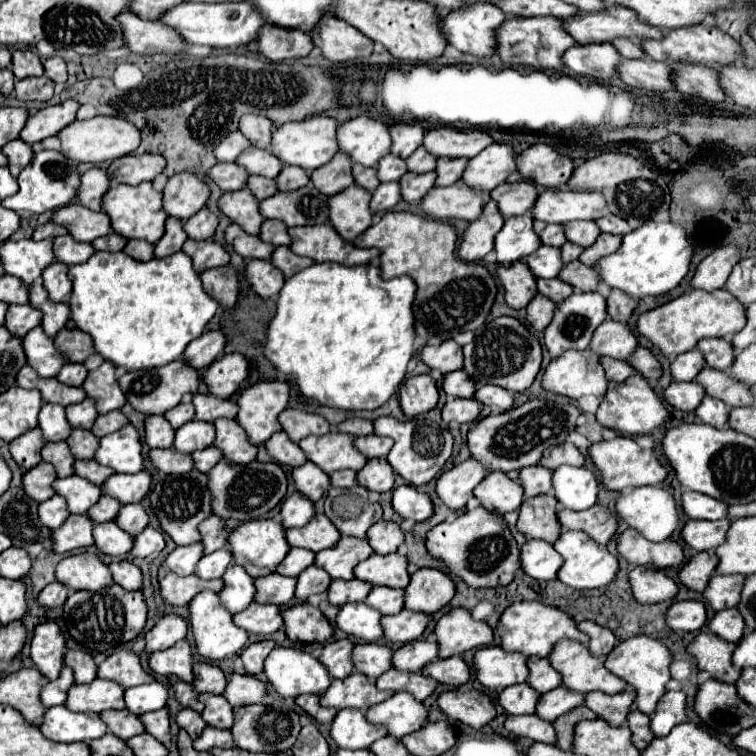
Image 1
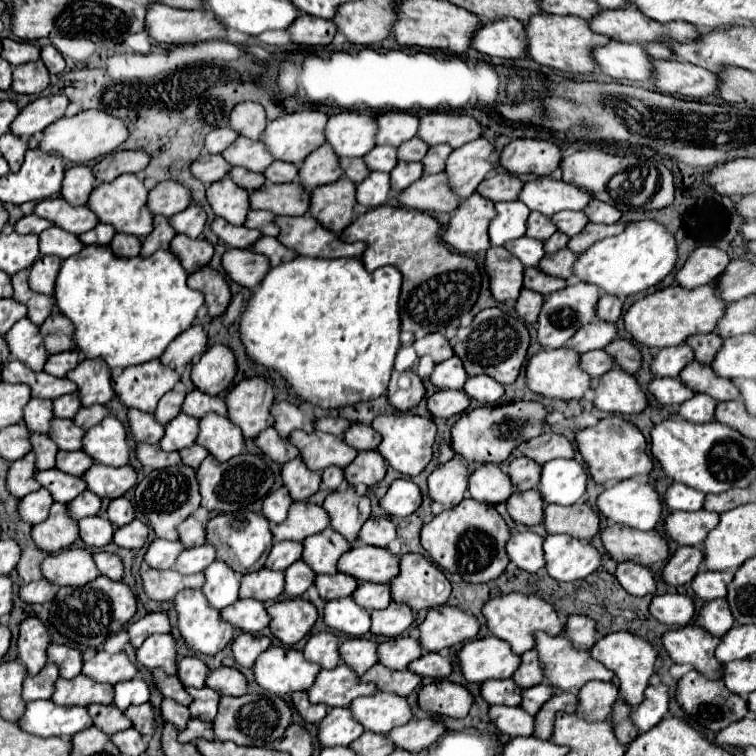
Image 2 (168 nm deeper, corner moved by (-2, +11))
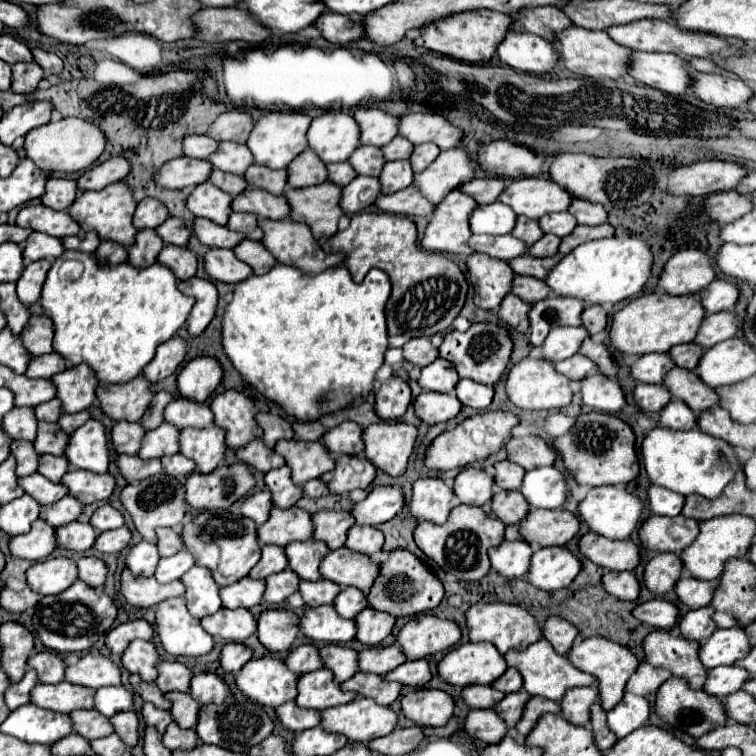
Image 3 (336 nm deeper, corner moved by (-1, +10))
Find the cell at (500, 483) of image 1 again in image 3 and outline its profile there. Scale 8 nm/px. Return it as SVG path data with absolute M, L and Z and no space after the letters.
M465 467L453 481L453 493L465 505L483 505L493 497L493 477L483 469Z

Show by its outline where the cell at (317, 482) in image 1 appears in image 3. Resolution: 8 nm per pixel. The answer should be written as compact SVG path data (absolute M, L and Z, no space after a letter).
M285 465L281 469L269 471L265 475L265 485L271 491L273 505L279 509L289 509L301 499L301 487L293 485L289 467L285 467Z

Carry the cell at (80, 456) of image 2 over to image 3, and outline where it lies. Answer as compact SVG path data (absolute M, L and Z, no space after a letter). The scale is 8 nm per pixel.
M41 455L37 473L47 477L53 483L59 483L61 477L69 471L69 465L65 465L65 457L55 457L55 455Z

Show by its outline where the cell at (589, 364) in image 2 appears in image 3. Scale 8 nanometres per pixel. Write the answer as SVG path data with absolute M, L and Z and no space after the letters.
M579 353L573 355L573 357L569 357L569 359L563 359L563 361L555 363L555 369L559 373L563 373L565 377L569 377L570 386L577 392L581 389L581 377L587 377L589 373L597 371L597 367L593 365L593 361L589 361L587 357L581 357Z

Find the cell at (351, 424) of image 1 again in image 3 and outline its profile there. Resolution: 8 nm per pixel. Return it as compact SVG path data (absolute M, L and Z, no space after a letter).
M293 421L291 427L299 441L319 441L325 433L325 427L319 421Z

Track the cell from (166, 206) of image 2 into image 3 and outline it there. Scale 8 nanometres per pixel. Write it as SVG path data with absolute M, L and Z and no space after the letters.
M143 199L137 205L137 211L133 215L133 227L135 229L157 229L165 219L169 217L165 205L161 205L161 201L157 199Z

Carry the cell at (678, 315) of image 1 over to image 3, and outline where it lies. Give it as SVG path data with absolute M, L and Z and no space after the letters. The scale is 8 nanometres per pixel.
M651 293L633 299L621 311L613 315L609 341L625 355L645 355L645 353L665 353L675 345L691 343L697 329L705 317L703 305L693 295L673 297L667 293Z

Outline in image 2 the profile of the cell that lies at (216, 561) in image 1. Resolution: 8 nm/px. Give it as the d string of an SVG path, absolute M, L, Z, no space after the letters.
M202 544L198 548L184 550L182 556L178 556L178 572L184 574L196 574L206 570L216 560L216 548L212 544Z

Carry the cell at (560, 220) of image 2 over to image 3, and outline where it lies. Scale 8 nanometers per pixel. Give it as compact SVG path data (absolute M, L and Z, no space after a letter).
M563 211L563 213L553 213L553 215L543 215L539 219L539 227L543 233L553 233L557 237L565 237L575 229L577 221L573 221L573 215Z

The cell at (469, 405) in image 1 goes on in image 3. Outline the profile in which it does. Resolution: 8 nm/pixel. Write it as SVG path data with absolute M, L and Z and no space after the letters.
M421 393L413 401L415 415L427 423L427 425L437 425L437 423L447 423L457 417L461 403L455 397L455 393Z

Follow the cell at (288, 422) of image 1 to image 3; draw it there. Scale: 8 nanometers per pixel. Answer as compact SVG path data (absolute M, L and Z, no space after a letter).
M257 413L255 415L255 421L263 429L263 437L261 439L269 447L273 447L279 439L293 439L291 423L285 421L283 417L279 417L279 415L273 415L273 413Z

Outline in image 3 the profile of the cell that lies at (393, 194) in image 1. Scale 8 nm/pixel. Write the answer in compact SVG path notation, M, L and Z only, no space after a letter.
M357 175L349 185L343 187L341 193L341 209L343 213L359 213L373 205L373 201L381 195L381 185L377 177Z

